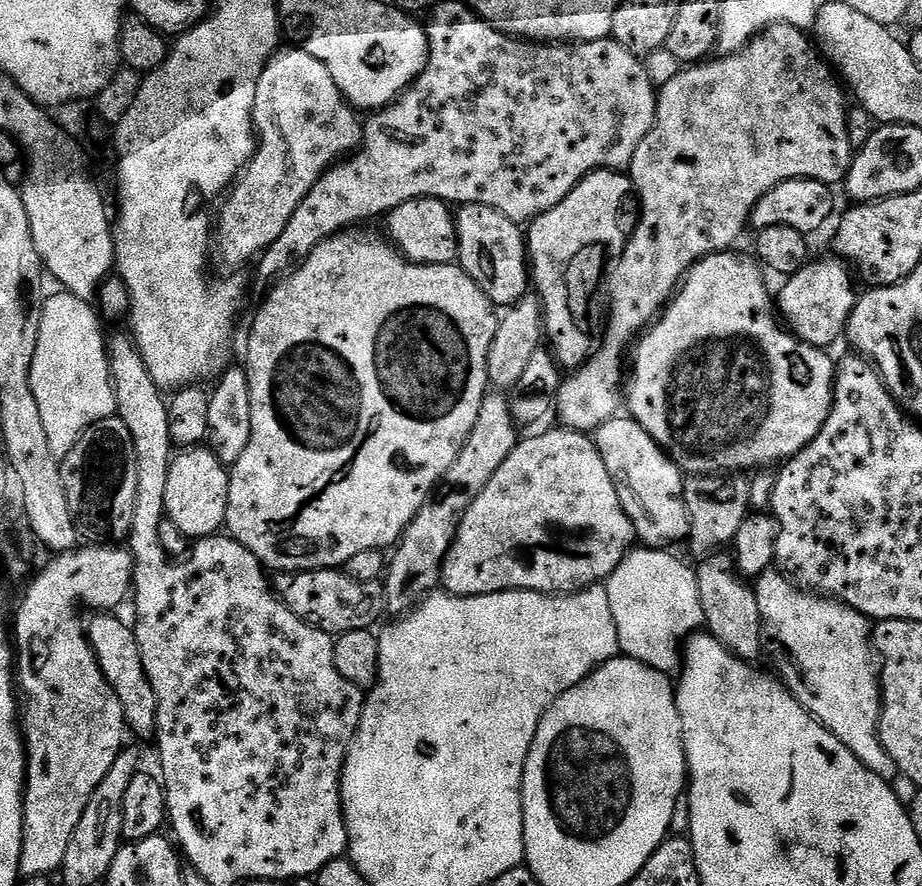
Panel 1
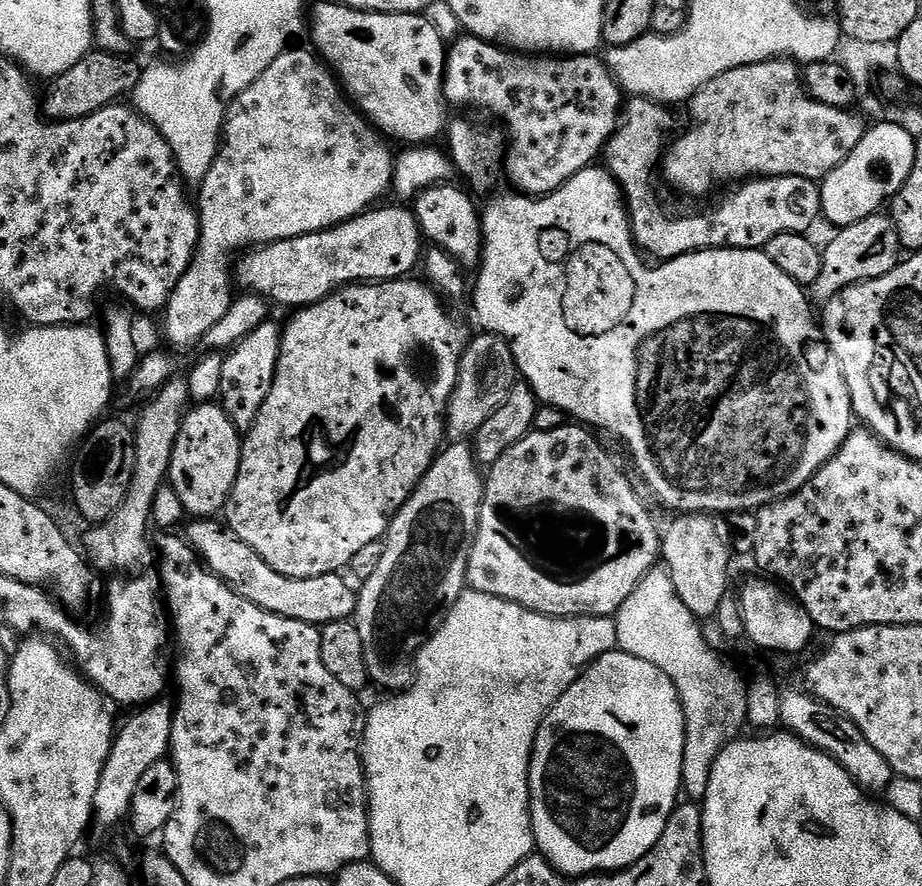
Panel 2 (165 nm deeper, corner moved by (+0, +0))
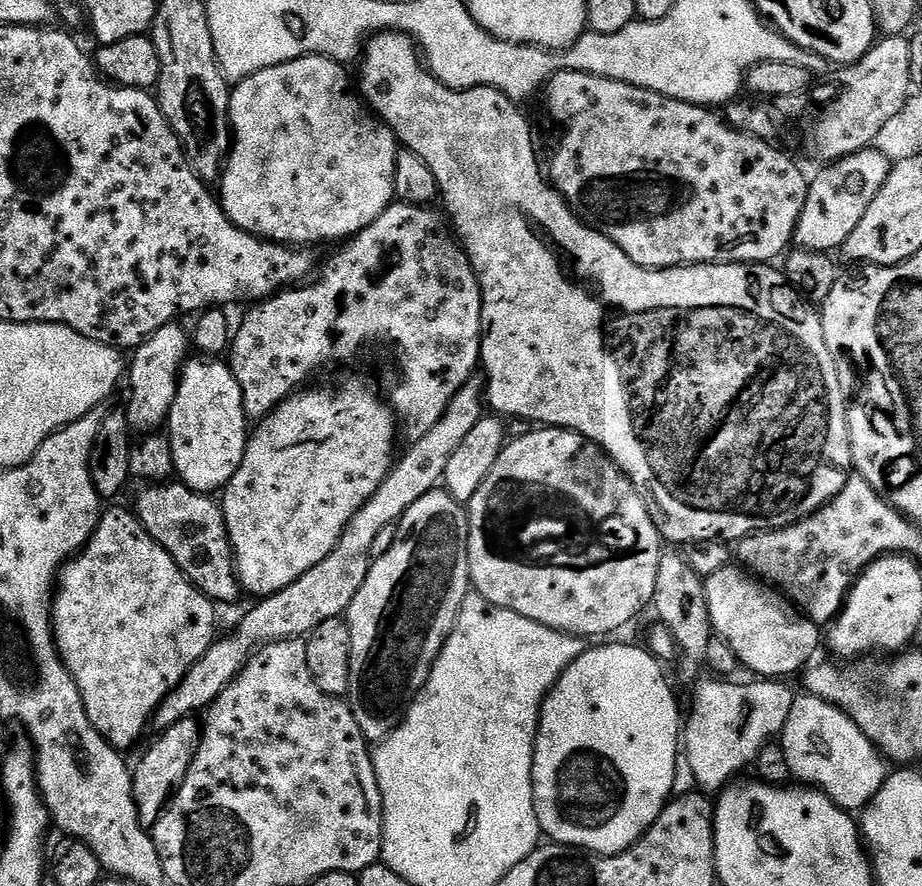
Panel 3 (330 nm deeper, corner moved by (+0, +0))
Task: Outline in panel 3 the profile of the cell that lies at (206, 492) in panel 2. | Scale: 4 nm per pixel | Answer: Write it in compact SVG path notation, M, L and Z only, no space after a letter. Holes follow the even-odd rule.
M192 358L180 373L176 397L166 421L179 483L194 492L216 494L242 466L250 421L244 414L241 390L231 367L216 358ZM196 359L196 360L195 360ZM249 427L249 428L248 428ZM168 428L168 429L167 429Z

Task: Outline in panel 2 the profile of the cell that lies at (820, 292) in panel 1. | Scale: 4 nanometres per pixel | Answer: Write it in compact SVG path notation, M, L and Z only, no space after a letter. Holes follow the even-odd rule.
M888 214L867 216L862 222L854 222L850 226L839 229L836 237L827 245L823 245L822 270L818 274L818 282L810 286L813 301L827 302L851 284L861 284L863 280L873 280L882 274L890 274L902 259L900 239Z

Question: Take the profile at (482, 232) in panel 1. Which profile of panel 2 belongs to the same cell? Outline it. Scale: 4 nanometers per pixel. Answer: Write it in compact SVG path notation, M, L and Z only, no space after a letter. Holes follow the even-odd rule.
M452 182L435 184L416 197L414 211L425 241L453 256L460 263L461 269L469 270L475 269L482 259L484 238L480 234L481 213L478 204L476 208L475 202L471 200L473 197L461 188L455 188Z

